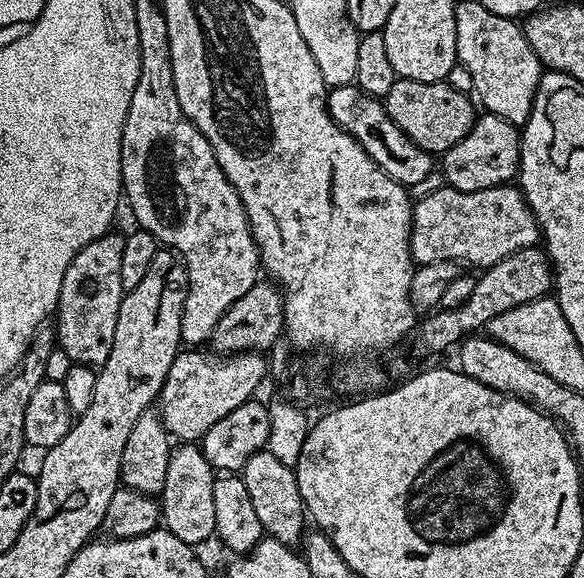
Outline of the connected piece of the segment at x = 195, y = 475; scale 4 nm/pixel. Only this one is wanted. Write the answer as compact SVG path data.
M178 444L171 449L168 473L164 476L164 488L160 495L160 522L167 532L176 536L176 540L184 540L184 544L198 548L201 542L215 537L216 511L212 497L215 477L216 471L208 464L201 445Z

